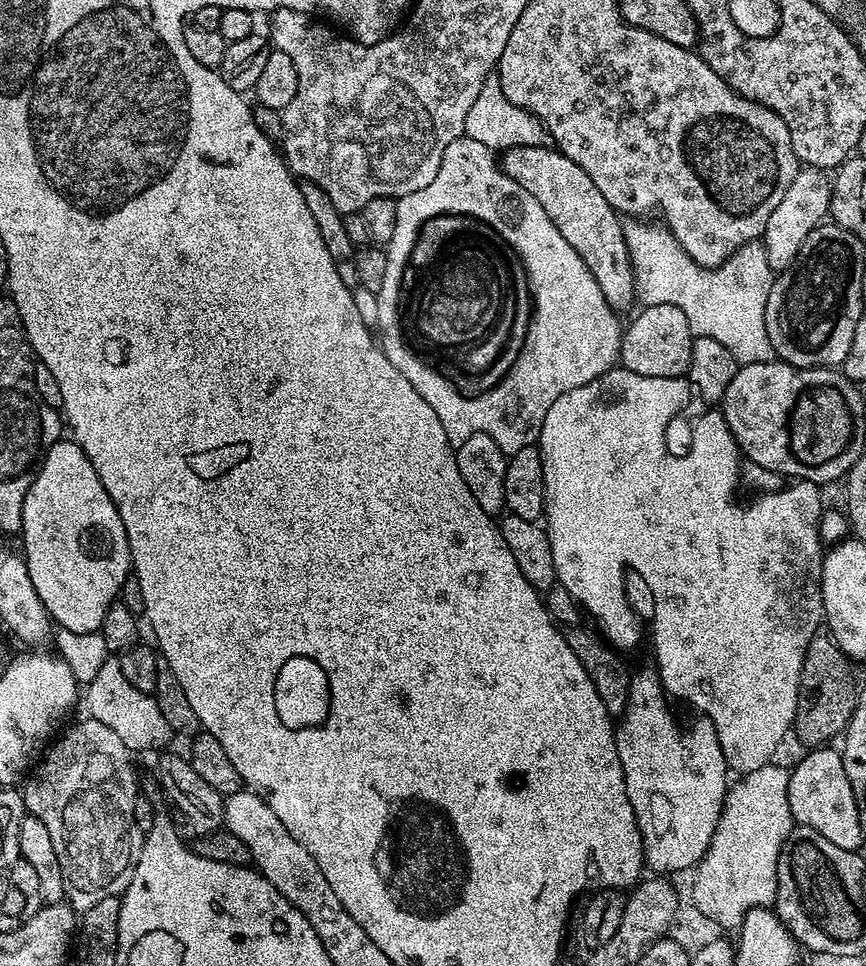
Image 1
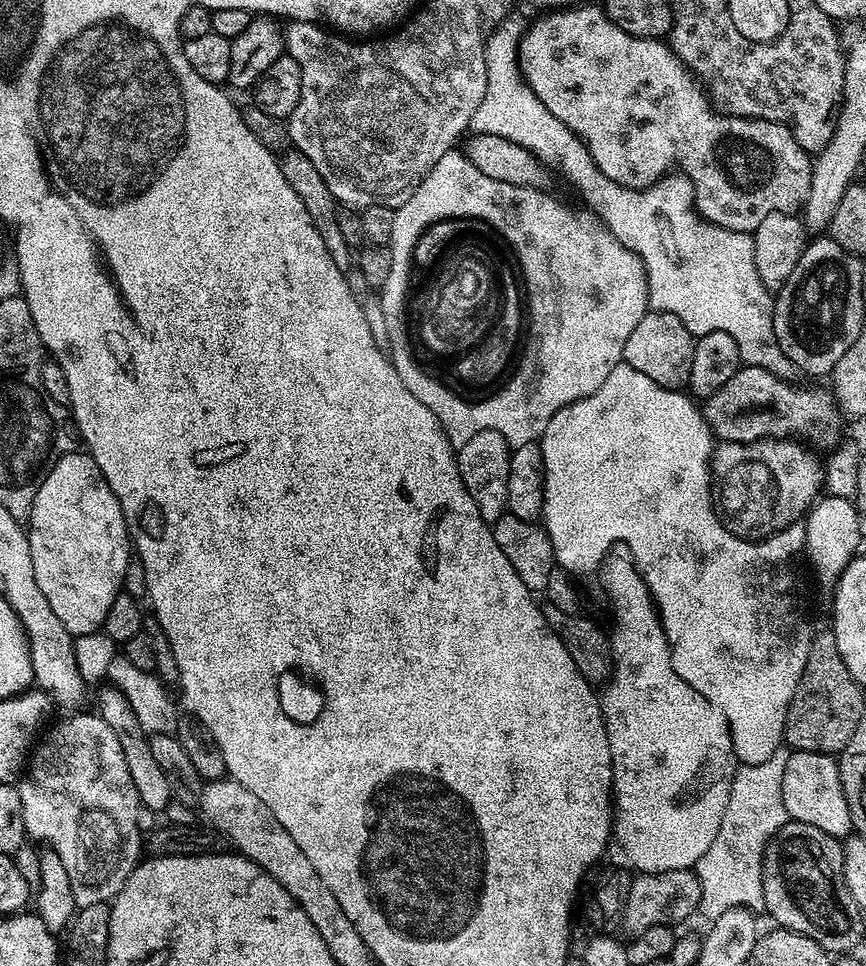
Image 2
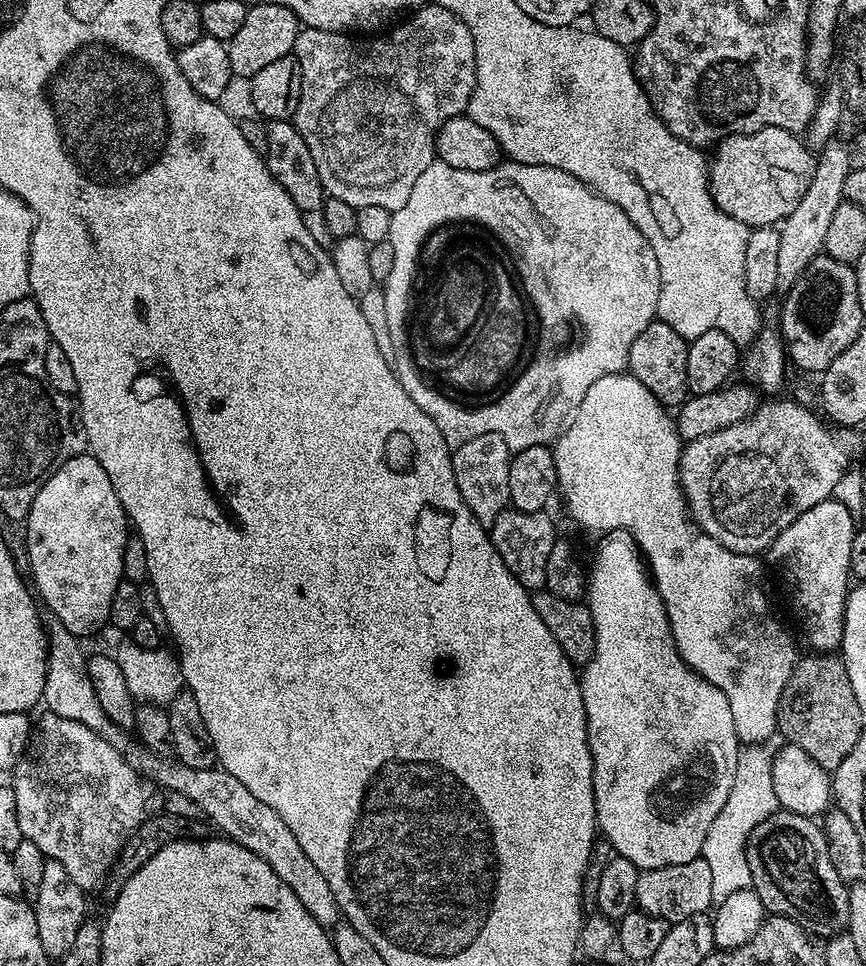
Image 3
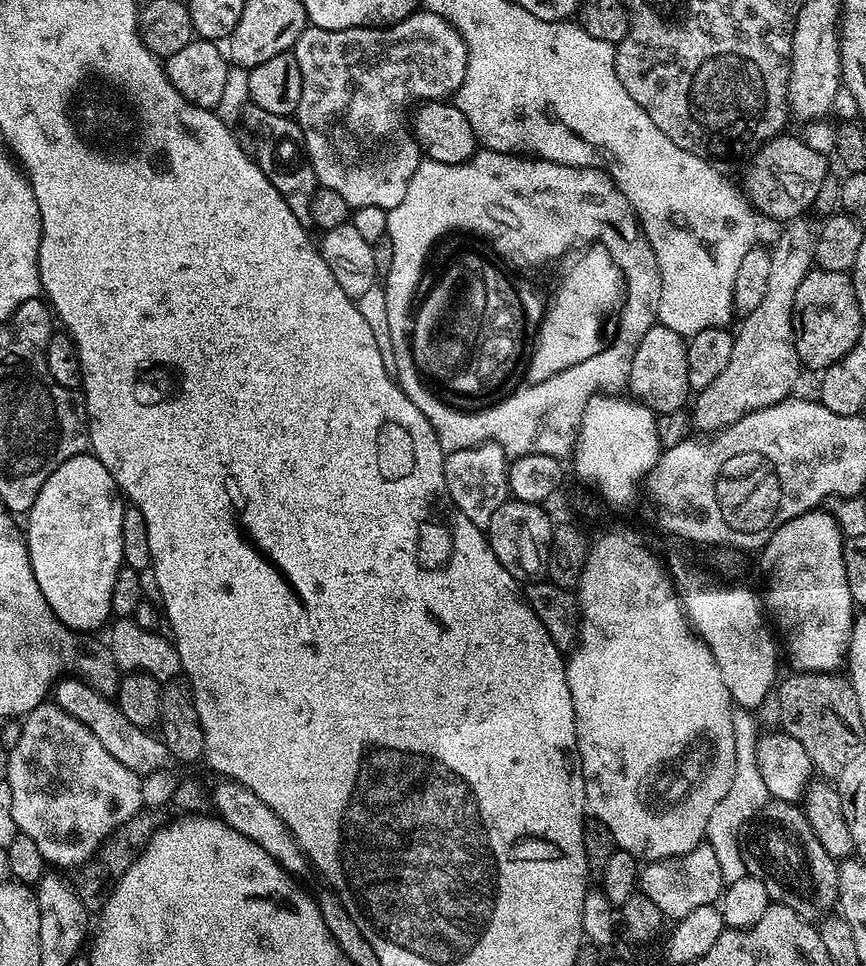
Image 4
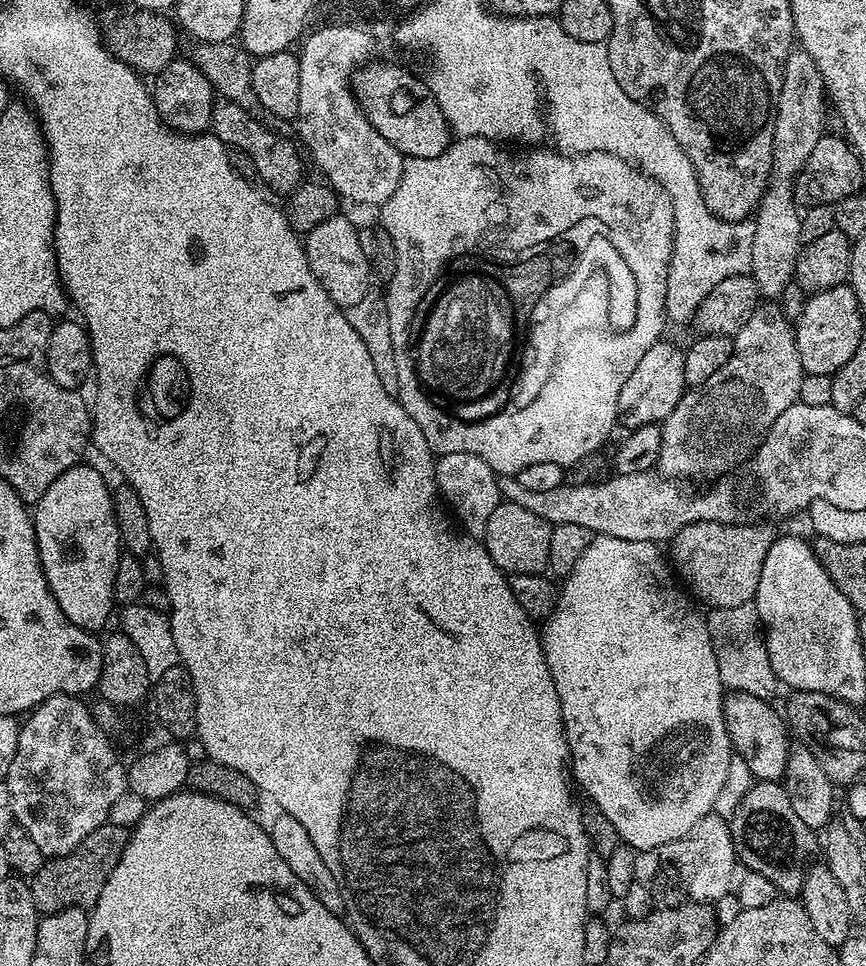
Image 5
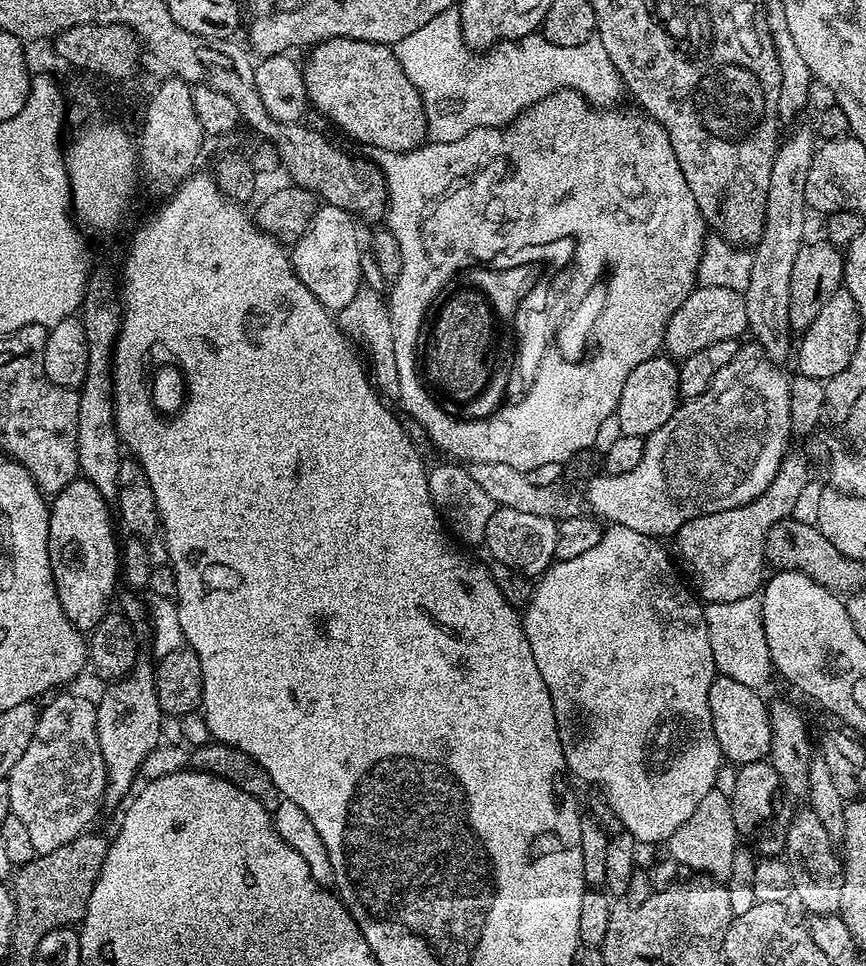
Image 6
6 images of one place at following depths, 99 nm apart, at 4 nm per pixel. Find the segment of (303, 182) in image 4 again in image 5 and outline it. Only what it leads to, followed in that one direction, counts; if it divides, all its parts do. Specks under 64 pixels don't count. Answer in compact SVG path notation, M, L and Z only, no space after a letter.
M217 99L212 105L211 135L229 149L250 154L250 159L256 167L255 175L266 187L273 188L276 192L284 192L283 194L291 194L305 179L304 162L300 158L301 149L295 143L292 145L286 137L279 136L274 129L267 128L258 116L242 110L242 106L234 102Z

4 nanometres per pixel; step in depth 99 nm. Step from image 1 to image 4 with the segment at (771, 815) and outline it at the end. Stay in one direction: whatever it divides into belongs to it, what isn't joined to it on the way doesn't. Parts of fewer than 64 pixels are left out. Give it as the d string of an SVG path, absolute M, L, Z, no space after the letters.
M737 707L732 713L732 721L734 722L734 750L736 751L734 782L730 782L730 790L726 790L726 798L722 798L718 806L714 806L713 812L710 813L710 822L706 826L706 842L718 857L719 869L722 870L725 885L733 884L746 875L740 849L740 834L744 830L744 825L753 819L770 799L766 790L766 782L762 782L762 774L758 771L757 717L749 709Z

